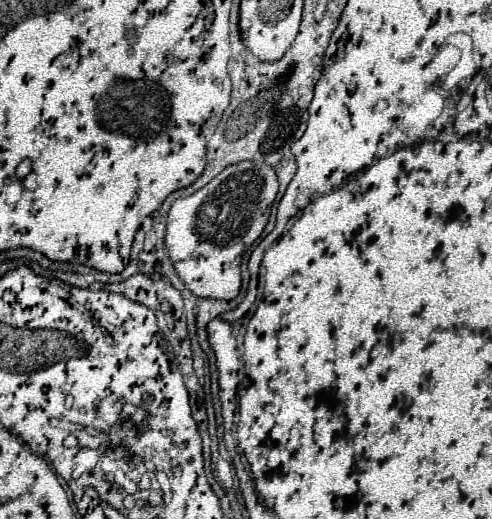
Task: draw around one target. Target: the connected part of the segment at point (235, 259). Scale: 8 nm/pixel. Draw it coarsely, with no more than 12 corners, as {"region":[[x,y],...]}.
{"region":[[240,161],[176,199],[166,249],[186,287],[240,293],[278,177]]}

